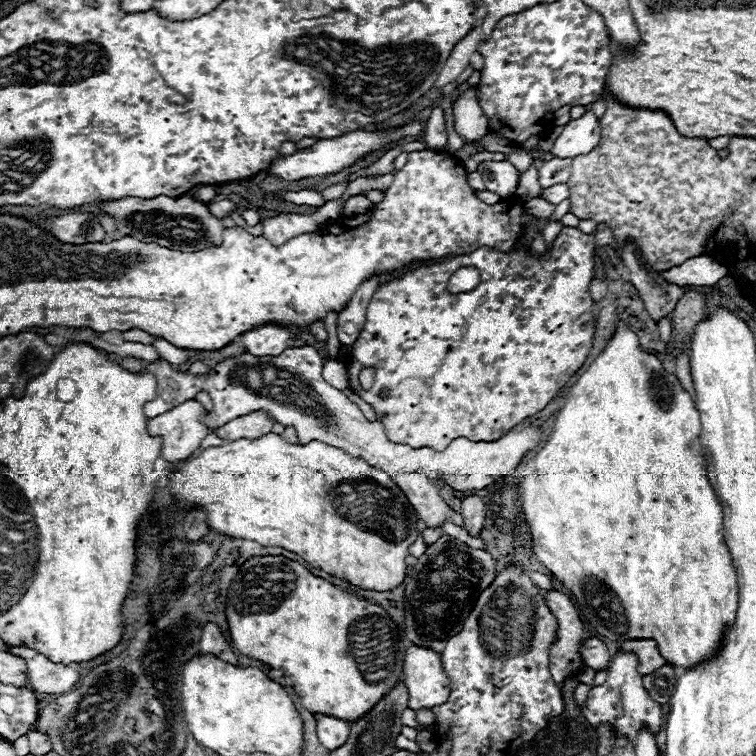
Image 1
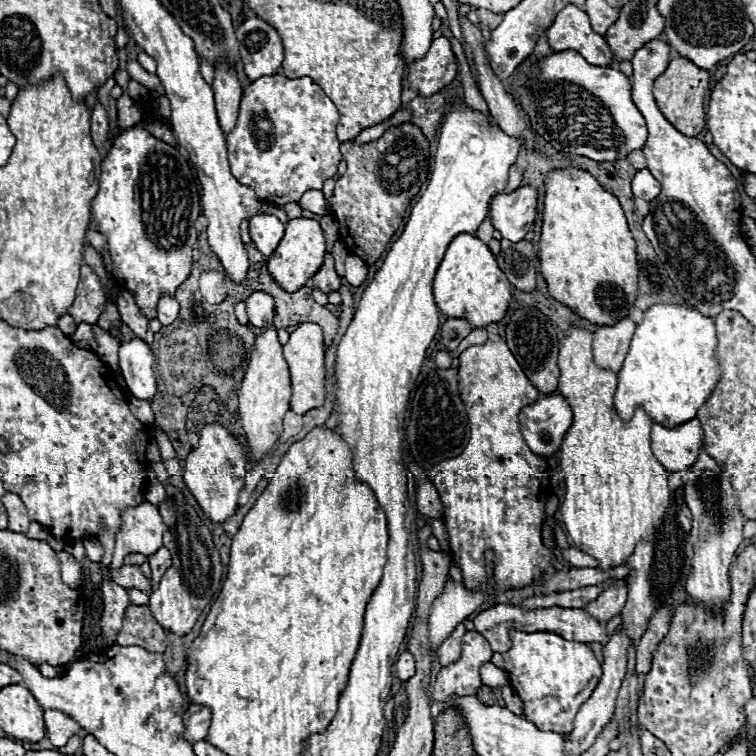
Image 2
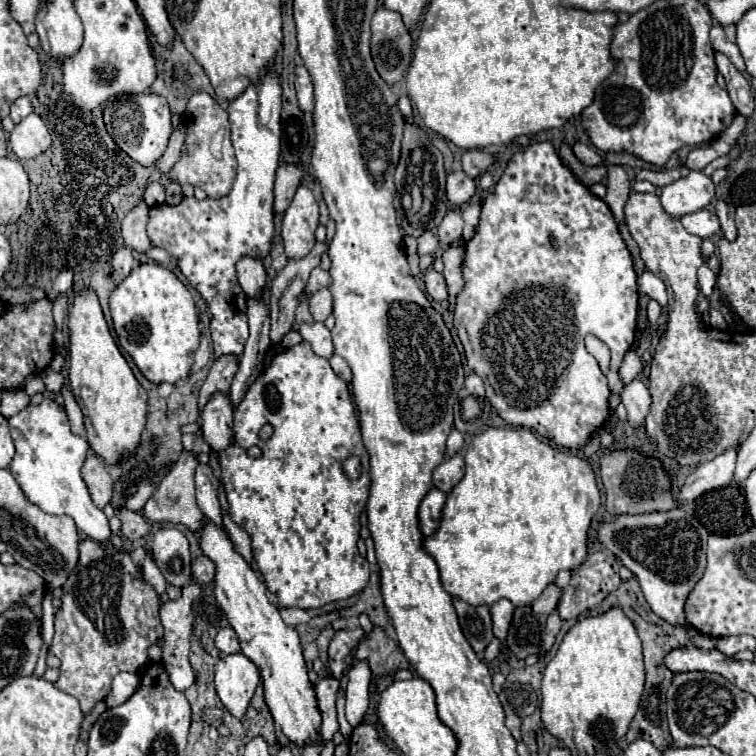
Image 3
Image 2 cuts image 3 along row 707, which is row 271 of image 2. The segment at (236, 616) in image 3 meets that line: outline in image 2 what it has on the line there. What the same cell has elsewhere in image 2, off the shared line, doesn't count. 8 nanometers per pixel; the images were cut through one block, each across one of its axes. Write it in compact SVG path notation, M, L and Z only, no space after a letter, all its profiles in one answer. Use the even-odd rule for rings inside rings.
M294 218L286 224L284 238L268 258L268 272L286 292L296 292L298 288L306 286L306 282L314 276L314 272L318 272L324 254L326 254L326 246L324 246L324 234L320 224L308 218Z

